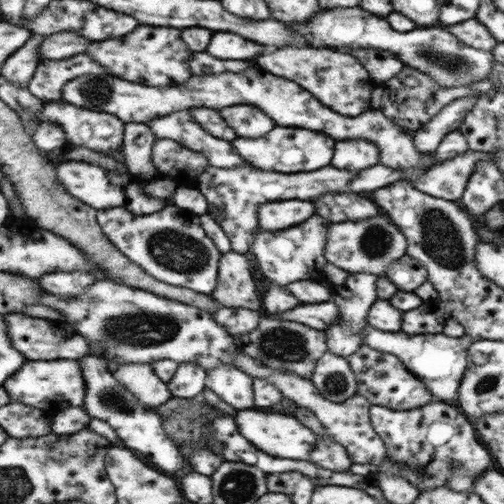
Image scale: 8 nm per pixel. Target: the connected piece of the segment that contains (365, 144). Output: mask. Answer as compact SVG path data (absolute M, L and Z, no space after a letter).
M336 140L334 160L332 164L336 168L346 168L346 170L364 170L368 166L376 165L380 162L380 149L376 143L362 140Z

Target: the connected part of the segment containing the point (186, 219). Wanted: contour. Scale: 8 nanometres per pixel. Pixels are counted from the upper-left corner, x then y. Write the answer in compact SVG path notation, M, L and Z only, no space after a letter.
M172 203L154 214L141 214L140 216L130 214L127 208L106 208L97 212L97 222L109 241L152 278L175 287L189 288L202 295L210 295L216 288L221 252L213 240L205 234L204 228L200 225L199 215L192 211L177 207Z

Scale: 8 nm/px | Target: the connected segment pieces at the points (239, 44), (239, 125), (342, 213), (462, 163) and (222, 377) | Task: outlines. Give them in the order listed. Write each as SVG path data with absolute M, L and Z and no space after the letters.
M214 32L206 52L220 60L246 60L264 54L264 46L232 32Z
M230 105L221 108L219 113L240 138L254 139L264 136L276 125L272 118L254 105Z
M338 192L338 194L328 194L318 198L314 203L315 214L322 216L330 222L362 221L364 219L374 219L381 212L376 203L352 192Z
M468 149L459 156L440 161L440 164L429 168L424 175L413 181L413 186L426 195L458 202L478 162L492 161L492 158L492 153Z
M221 364L207 373L206 387L232 408L255 408L253 378L234 365Z

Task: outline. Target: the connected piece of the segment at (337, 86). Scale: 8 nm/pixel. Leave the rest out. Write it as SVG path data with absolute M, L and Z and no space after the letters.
M330 47L280 48L272 54L260 56L258 64L274 76L294 80L324 106L338 114L355 117L372 109L371 94L376 84L364 65L348 52Z

